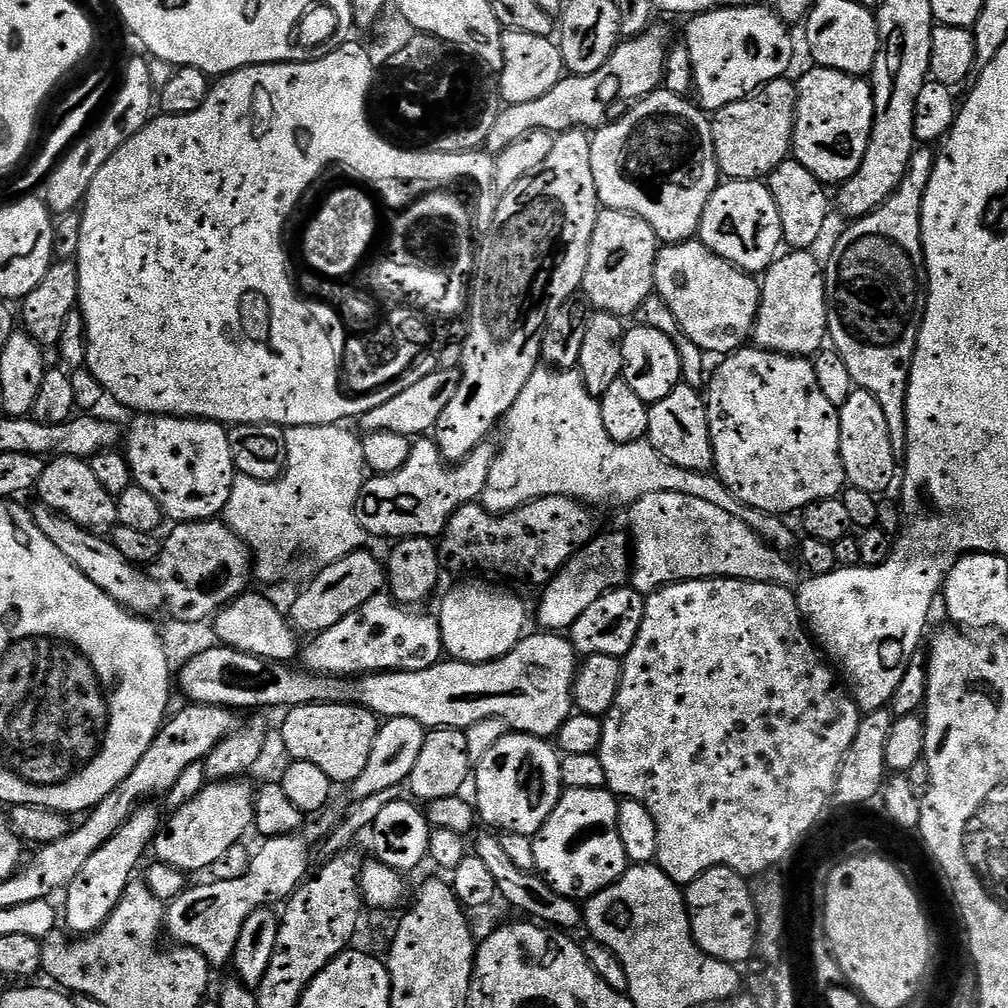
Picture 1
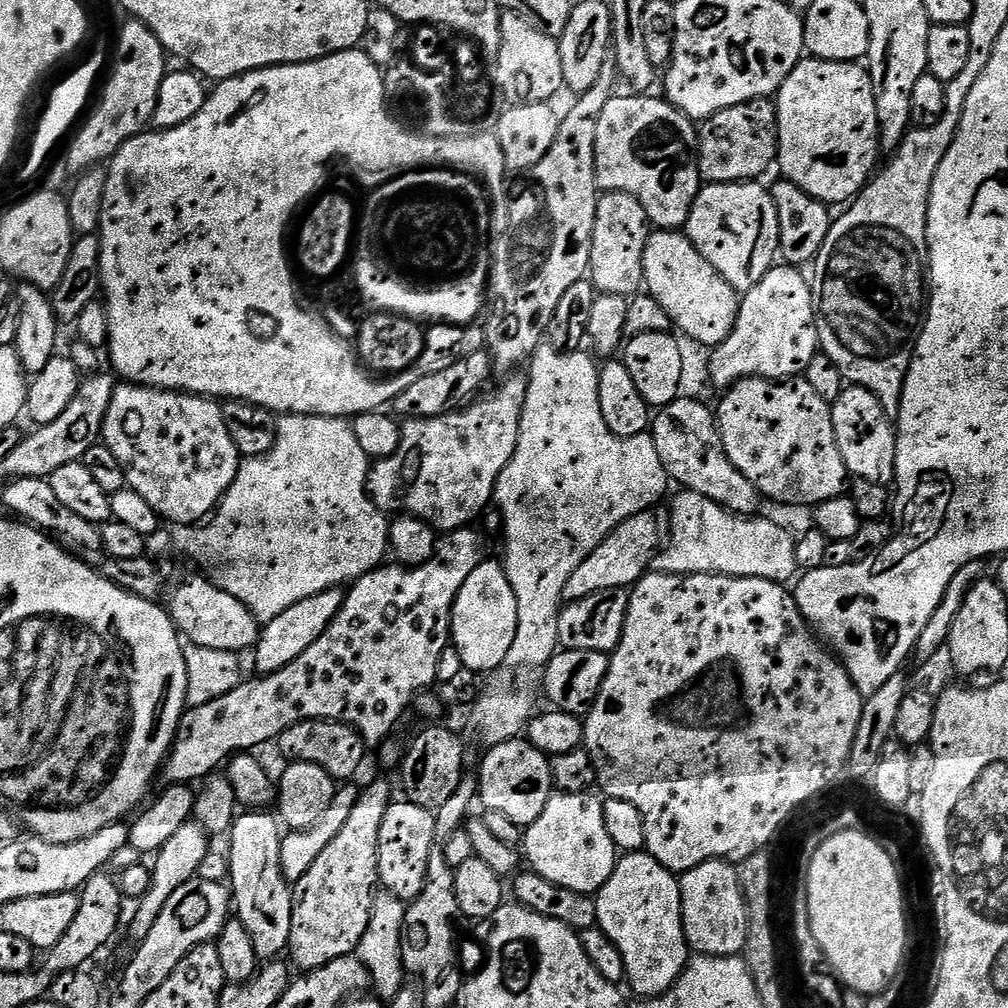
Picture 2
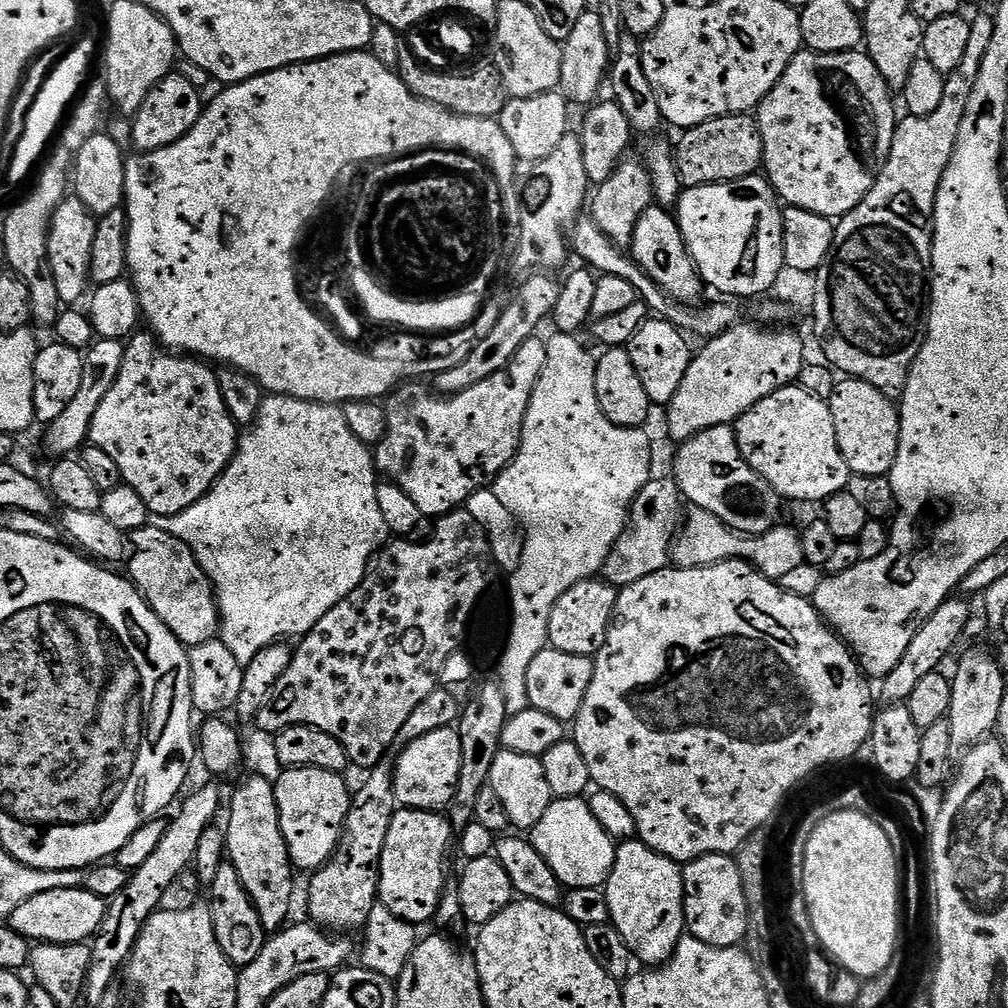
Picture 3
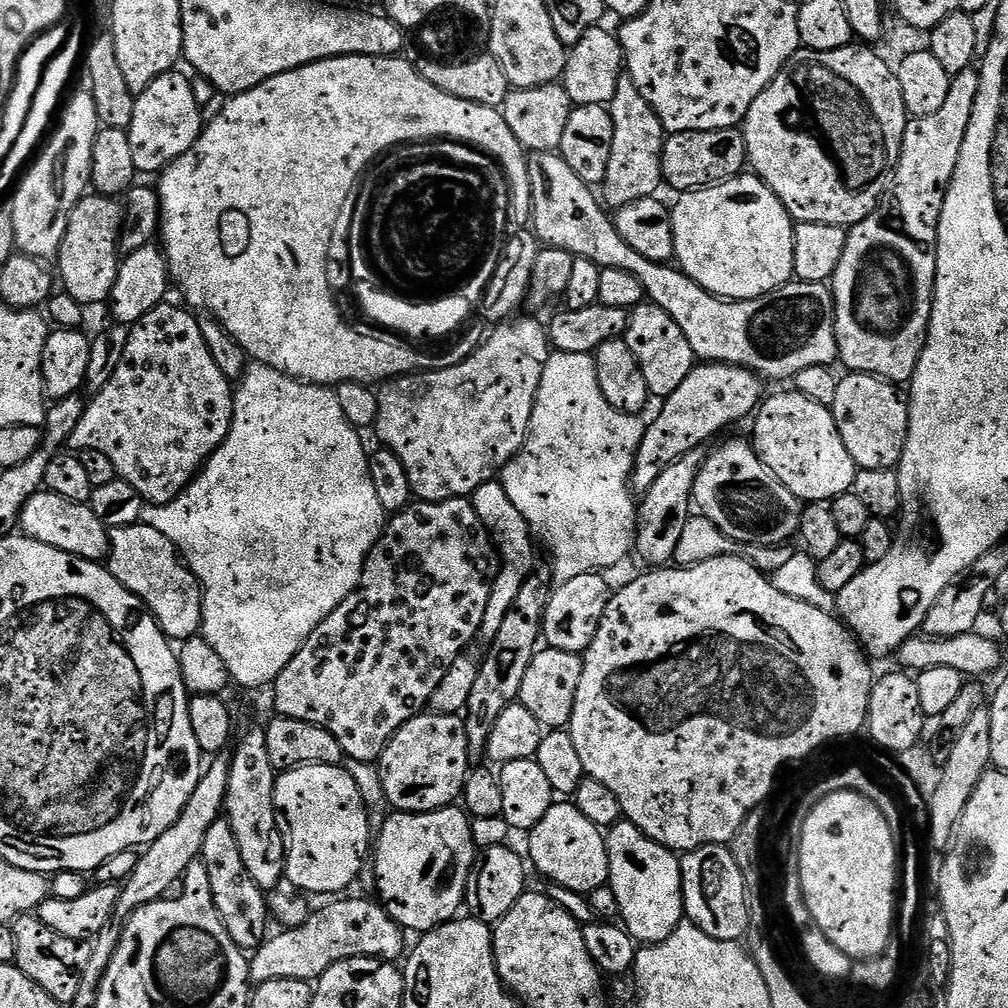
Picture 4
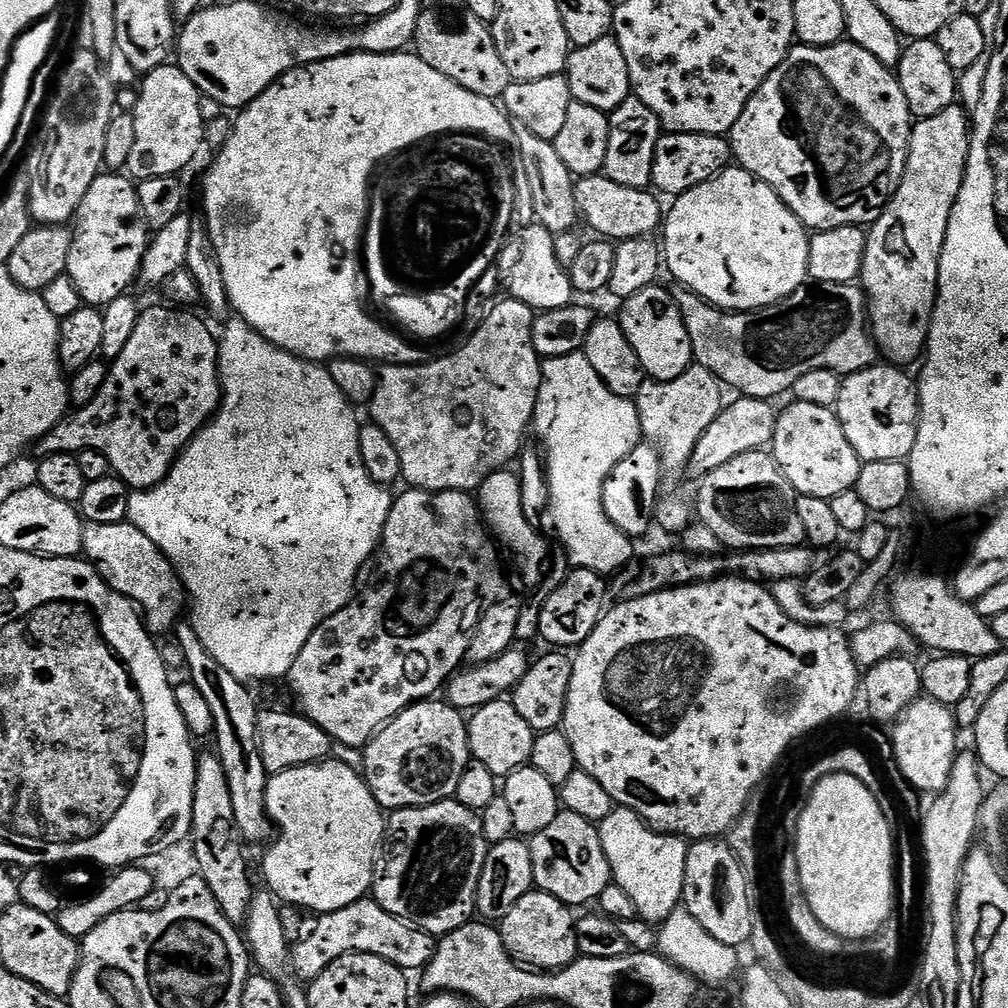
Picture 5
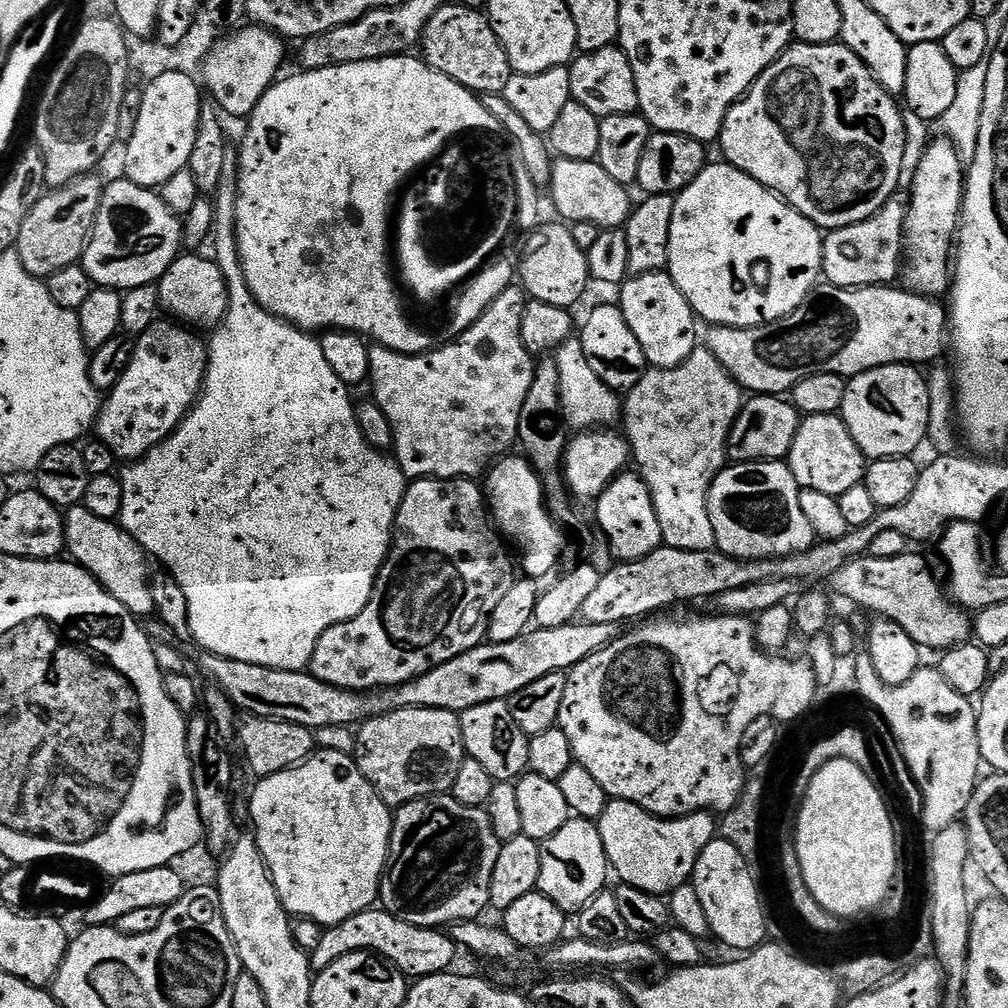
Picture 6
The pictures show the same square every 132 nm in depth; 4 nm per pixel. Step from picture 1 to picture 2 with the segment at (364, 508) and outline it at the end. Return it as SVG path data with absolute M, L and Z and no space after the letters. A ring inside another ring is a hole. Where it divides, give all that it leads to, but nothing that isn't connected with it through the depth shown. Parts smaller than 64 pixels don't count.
M520 374L510 377L505 384L498 385L493 392L485 391L467 406L447 412L445 416L421 420L405 419L400 430L398 450L394 450L390 458L375 461L371 465L368 496L372 503L385 514L417 516L440 534L466 528L476 522L472 520L479 518L480 511L482 516L485 509L493 503L498 478L510 458L514 458L522 426L522 410L526 406L527 389L528 377Z

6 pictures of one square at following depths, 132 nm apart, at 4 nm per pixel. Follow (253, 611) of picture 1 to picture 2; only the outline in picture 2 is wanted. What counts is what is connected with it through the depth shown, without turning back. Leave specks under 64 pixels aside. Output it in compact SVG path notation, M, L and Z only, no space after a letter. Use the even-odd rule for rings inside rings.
M207 575L188 576L172 592L170 615L176 631L189 644L210 647L244 654L244 651L255 649L260 637L261 625L256 616L234 594L226 594L218 585L212 583Z

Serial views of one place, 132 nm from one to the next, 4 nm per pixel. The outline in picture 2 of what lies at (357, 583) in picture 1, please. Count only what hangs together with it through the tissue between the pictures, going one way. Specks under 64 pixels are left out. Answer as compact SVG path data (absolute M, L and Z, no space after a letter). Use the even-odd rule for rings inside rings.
M343 587L324 590L322 594L314 594L314 598L304 598L302 602L294 602L290 610L282 610L278 618L267 621L260 629L260 637L254 649L256 655L257 673L269 676L294 662L298 654L306 654L318 638L330 626L332 619L340 612L340 607L344 604L346 592Z

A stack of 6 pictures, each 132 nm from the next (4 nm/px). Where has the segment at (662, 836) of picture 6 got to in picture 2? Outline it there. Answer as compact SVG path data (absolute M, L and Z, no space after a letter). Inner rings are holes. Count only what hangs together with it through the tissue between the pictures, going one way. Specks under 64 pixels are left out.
M647 851L629 852L616 861L614 874L595 893L598 910L597 925L618 946L622 962L626 962L627 987L637 992L637 997L651 998L660 996L676 985L676 979L684 973L690 959L688 940L684 936L684 923L680 909L680 881L673 873L667 872Z

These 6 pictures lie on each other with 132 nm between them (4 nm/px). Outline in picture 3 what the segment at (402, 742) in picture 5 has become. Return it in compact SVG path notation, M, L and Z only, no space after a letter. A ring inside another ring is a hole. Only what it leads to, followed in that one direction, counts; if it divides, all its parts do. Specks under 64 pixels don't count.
M455 727L434 730L434 734L410 742L410 746L406 746L394 760L397 805L423 812L447 809L458 786L458 770L462 770L462 742Z

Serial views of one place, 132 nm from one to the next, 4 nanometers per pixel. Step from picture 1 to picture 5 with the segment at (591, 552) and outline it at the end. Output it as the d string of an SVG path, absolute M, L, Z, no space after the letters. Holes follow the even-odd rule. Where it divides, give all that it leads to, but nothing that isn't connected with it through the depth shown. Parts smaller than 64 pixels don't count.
M740 396L736 398L733 404L725 403L723 408L714 418L714 422L702 434L702 438L698 440L696 448L694 448L693 456L688 462L687 471L693 472L696 478L703 478L711 474L714 470L718 470L718 466L726 466L726 462L734 462L734 458L738 458L747 452L759 452L767 449L771 445L774 438L774 426L778 415L777 409L772 409L773 405L766 400L755 400L752 396Z

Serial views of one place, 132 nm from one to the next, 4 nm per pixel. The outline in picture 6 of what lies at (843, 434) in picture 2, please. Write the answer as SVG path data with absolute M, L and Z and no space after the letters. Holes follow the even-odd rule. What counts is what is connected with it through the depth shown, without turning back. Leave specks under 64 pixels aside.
M887 364L878 366L869 372L863 372L848 380L848 389L842 409L844 425L850 430L854 442L863 451L865 457L872 460L912 456L920 443L928 440L930 422L930 392L925 373L911 364Z

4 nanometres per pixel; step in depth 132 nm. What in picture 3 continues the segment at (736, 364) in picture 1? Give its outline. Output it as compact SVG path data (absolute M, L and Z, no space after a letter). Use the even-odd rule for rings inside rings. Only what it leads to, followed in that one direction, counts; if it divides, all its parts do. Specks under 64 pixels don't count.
M799 386L780 388L746 410L734 427L744 461L785 501L823 502L847 489L850 473L834 434L827 400L814 398Z

